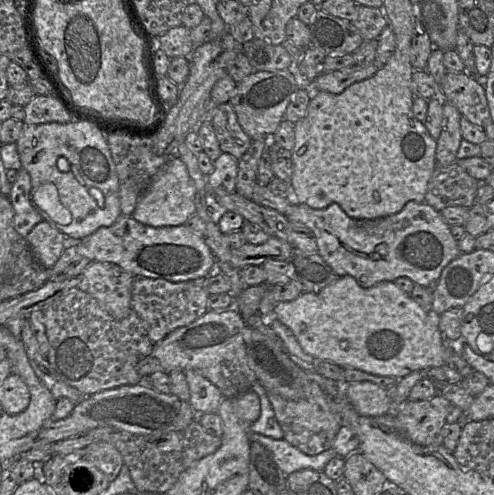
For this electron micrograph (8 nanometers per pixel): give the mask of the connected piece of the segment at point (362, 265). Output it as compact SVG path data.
M292 200L284 215L289 221L302 223L312 231L317 241L317 252L339 277L350 275L363 288L407 277L415 284L433 289L442 270L462 253L440 211L425 202L409 201L401 211L377 219L355 219L349 217L337 203L324 209L314 209Z

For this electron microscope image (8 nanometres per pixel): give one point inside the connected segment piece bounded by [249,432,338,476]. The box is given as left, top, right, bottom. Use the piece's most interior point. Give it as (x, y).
(289, 458)

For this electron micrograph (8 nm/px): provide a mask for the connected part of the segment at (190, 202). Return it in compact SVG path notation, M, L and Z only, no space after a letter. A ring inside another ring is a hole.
M176 155L170 156L166 164L152 179L149 187L140 196L132 213L136 221L151 227L185 225L195 214L195 183L185 163Z

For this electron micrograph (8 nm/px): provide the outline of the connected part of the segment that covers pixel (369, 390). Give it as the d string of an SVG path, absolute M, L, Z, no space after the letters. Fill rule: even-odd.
M370 381L346 383L344 393L356 412L362 416L384 415L392 401L384 387Z

